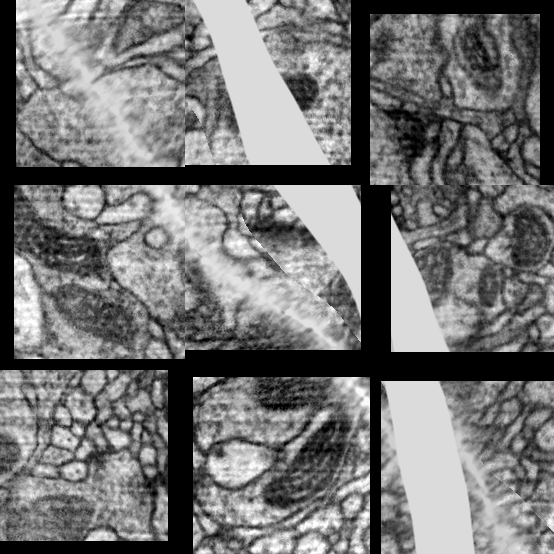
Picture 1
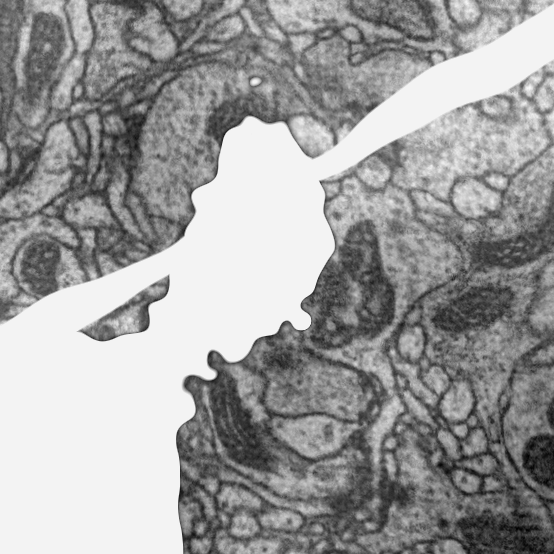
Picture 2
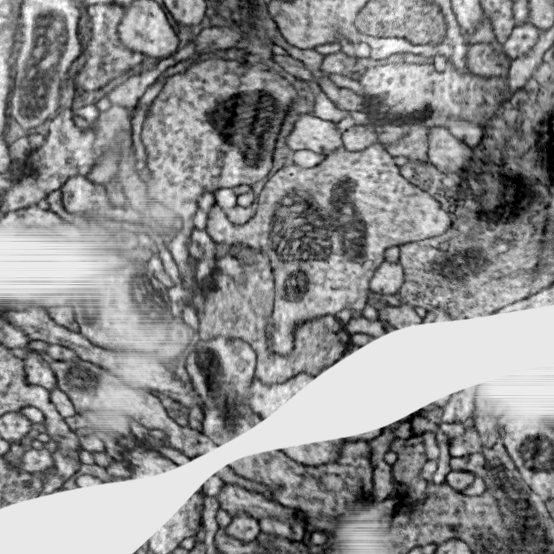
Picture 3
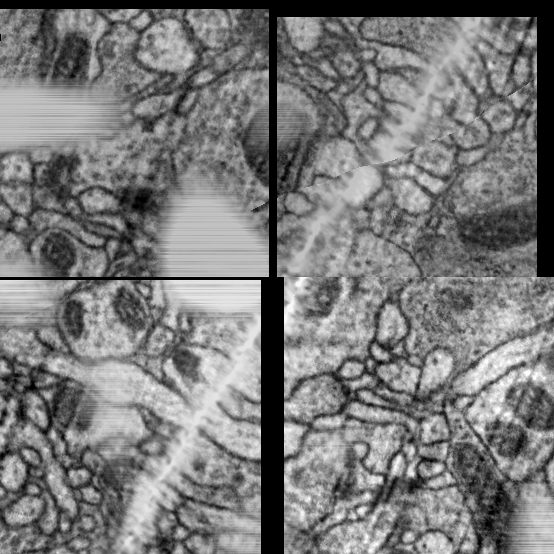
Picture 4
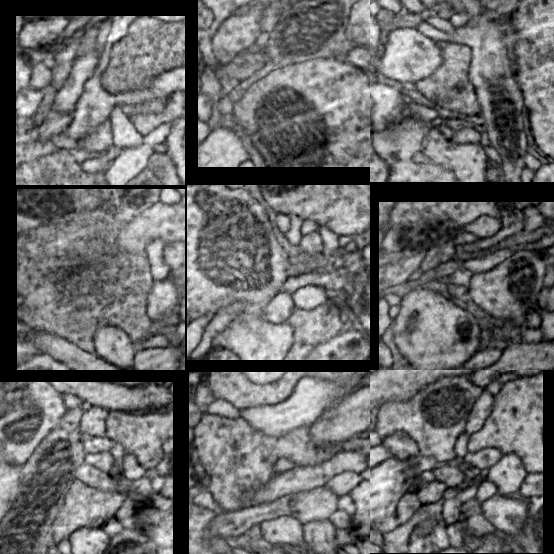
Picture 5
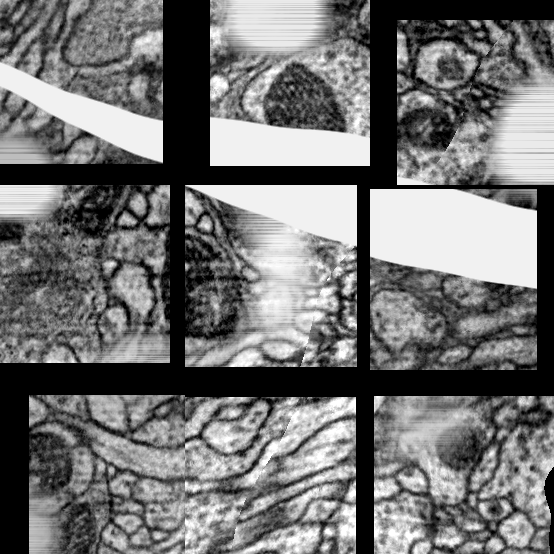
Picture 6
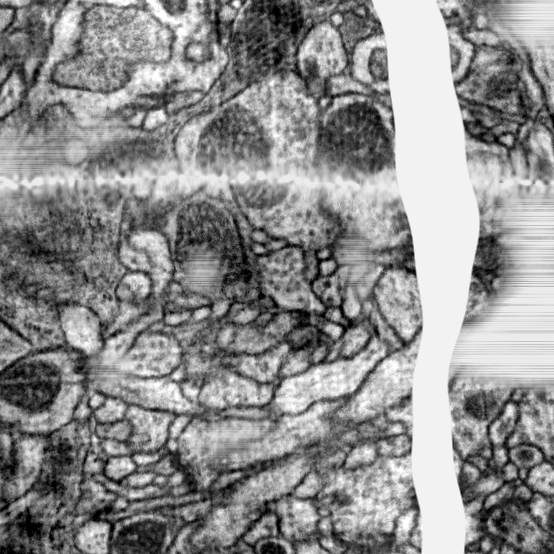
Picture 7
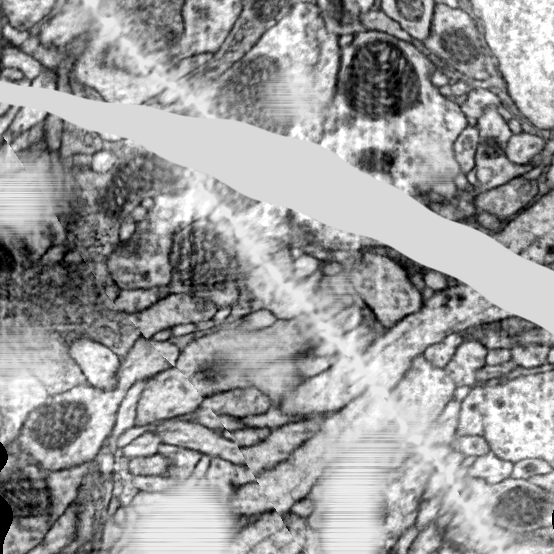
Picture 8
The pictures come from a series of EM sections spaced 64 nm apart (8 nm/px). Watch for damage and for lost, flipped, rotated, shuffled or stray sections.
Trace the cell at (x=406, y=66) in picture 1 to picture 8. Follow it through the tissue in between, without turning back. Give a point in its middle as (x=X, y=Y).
(x=455, y=40)

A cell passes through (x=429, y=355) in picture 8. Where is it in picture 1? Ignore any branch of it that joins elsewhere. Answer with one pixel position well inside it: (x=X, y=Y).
(x=515, y=290)

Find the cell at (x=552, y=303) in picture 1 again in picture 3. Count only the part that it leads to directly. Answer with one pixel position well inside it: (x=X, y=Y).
(x=4, y=331)

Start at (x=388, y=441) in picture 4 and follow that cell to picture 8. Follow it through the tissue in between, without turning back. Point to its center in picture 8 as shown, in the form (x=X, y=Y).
(x=183, y=461)

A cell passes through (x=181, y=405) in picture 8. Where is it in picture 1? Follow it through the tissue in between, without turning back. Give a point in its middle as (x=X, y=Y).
(x=94, y=382)

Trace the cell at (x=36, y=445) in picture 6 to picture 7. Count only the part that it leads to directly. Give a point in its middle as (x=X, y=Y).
(x=36, y=395)

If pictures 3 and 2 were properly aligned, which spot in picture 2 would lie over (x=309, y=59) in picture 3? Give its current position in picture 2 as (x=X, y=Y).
(x=299, y=41)

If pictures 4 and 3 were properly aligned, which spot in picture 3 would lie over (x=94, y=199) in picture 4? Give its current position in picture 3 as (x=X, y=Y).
(x=73, y=192)

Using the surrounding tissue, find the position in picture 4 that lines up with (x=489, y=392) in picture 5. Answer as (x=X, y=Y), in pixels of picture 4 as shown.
(x=29, y=392)

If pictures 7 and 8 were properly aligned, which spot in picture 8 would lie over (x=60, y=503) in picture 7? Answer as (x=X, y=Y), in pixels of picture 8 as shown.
(x=84, y=543)

